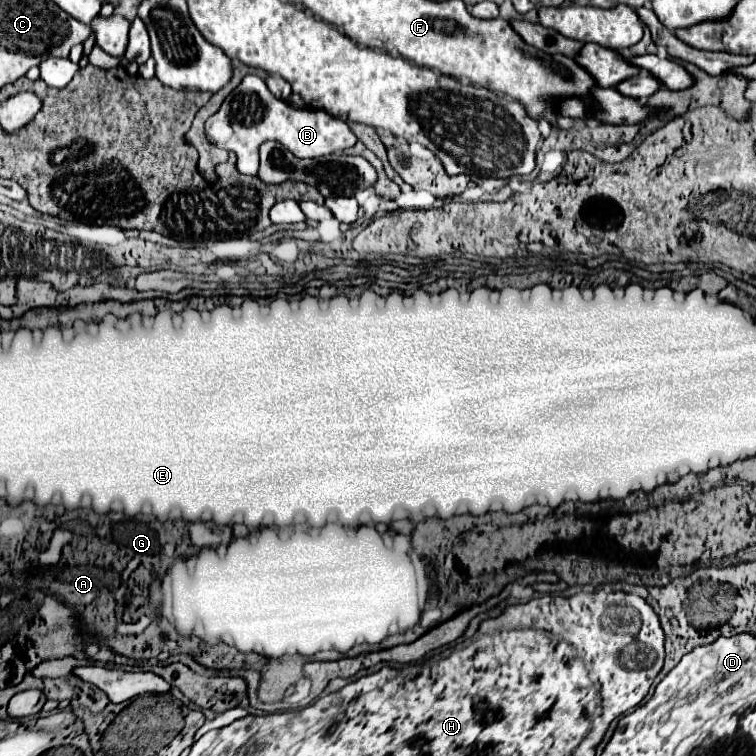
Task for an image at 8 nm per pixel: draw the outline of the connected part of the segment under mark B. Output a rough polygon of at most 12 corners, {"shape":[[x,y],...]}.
{"shape":[[247,74],[205,122],[211,144],[257,174],[259,146],[297,158],[357,142],[325,110],[293,108]]}

